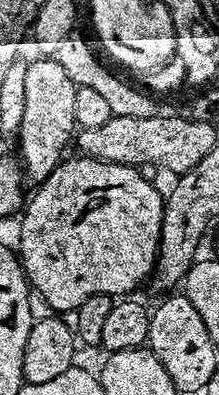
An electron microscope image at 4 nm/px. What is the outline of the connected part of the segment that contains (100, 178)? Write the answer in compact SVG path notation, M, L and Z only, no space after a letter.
M77 157L78 159L63 158L58 164L57 169L46 178L43 183L37 184L38 192L29 196L24 210L21 212L22 228L18 231L17 254L20 256L20 262L23 271L28 276L28 282L38 295L51 307L51 312L66 313L62 311L77 312L78 307L88 301L88 297L93 295L109 295L111 297L126 297L145 281L151 278L152 272L156 267L158 257L158 242L160 241L160 229L162 228L162 205L164 202L163 192L158 192L144 176L138 167L127 167L124 163L105 163L102 159L92 159L89 157Z

